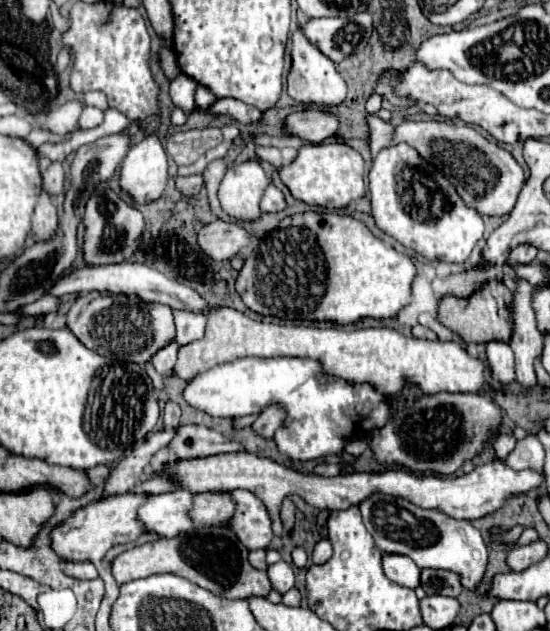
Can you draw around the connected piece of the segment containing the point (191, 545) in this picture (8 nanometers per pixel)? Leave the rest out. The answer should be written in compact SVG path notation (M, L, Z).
M204 528L176 538L160 538L126 550L116 560L112 560L112 576L118 584L162 572L180 574L182 578L188 578L190 582L212 590L212 594L222 598L268 596L268 592L272 590L268 574L264 570L256 570L248 562L246 546L228 528Z

